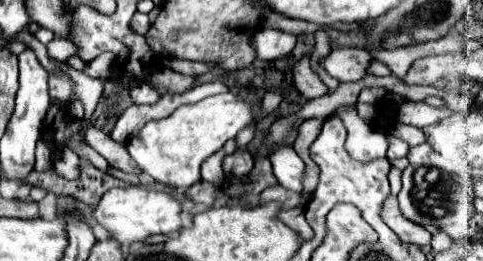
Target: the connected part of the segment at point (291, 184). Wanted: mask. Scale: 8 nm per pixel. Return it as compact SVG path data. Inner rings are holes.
M281 145L279 149L275 149L271 153L269 159L271 159L273 173L279 181L279 185L289 191L295 191L303 199L307 199L309 193L305 193L305 189L303 189L303 161L301 161L301 157L289 145Z

